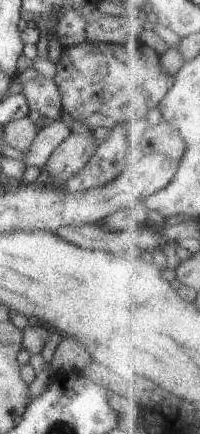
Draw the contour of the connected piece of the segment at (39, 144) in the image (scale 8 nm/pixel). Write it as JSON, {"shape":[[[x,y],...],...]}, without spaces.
{"shape":[[[61,119],[42,128],[24,152],[23,162],[26,166],[37,165],[42,169],[52,152],[71,135],[71,131]]]}

